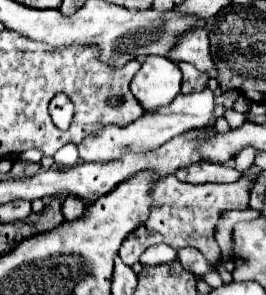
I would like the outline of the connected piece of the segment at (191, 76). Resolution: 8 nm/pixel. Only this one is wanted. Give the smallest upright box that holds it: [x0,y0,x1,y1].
[177,63,209,93]

